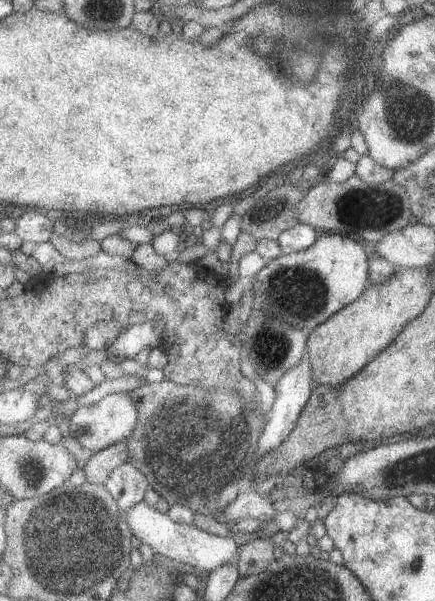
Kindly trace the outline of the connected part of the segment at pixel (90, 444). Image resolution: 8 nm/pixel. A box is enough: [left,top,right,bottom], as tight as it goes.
[70,393,140,454]

